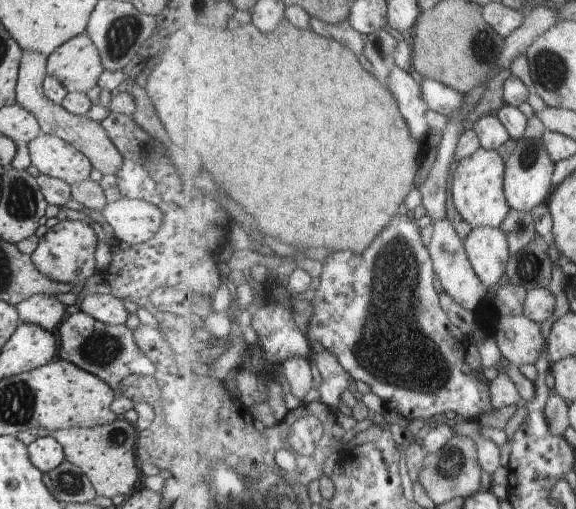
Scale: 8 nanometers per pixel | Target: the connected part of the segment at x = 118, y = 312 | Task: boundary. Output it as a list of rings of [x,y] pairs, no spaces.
[[[112,294],[86,295],[80,305],[81,310],[86,314],[111,325],[124,325],[129,315],[124,307],[123,299]]]

